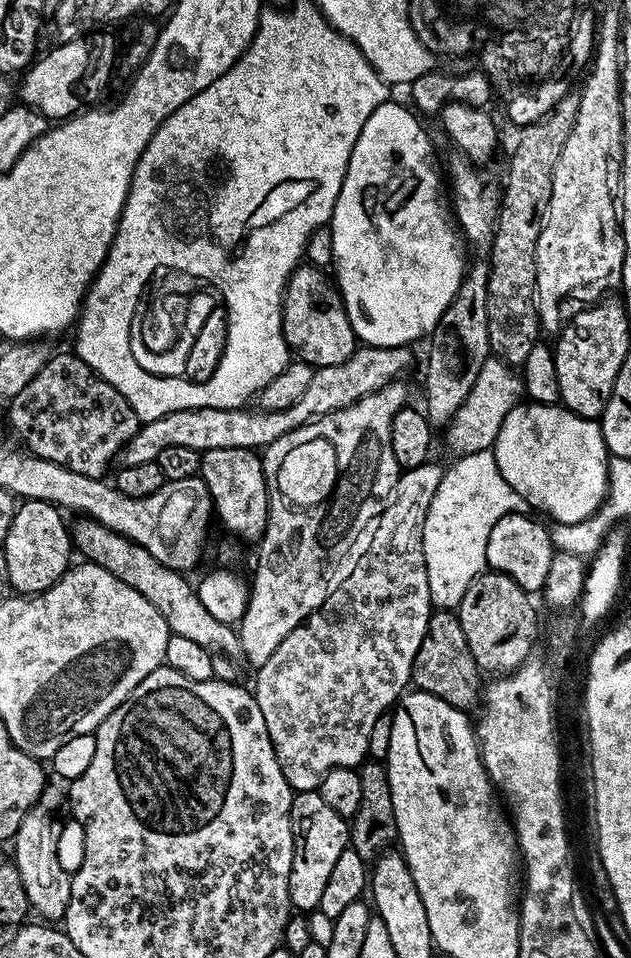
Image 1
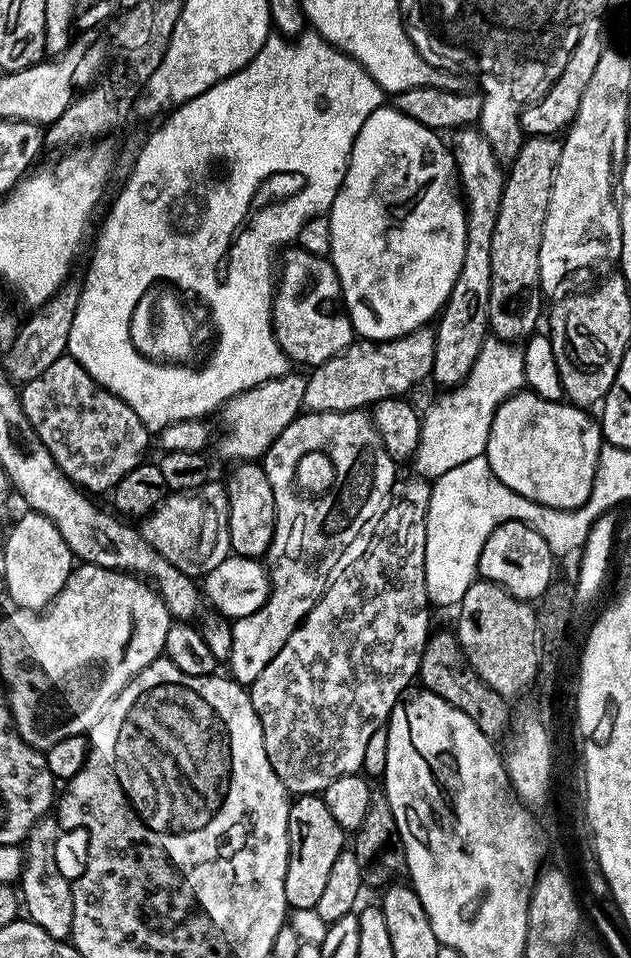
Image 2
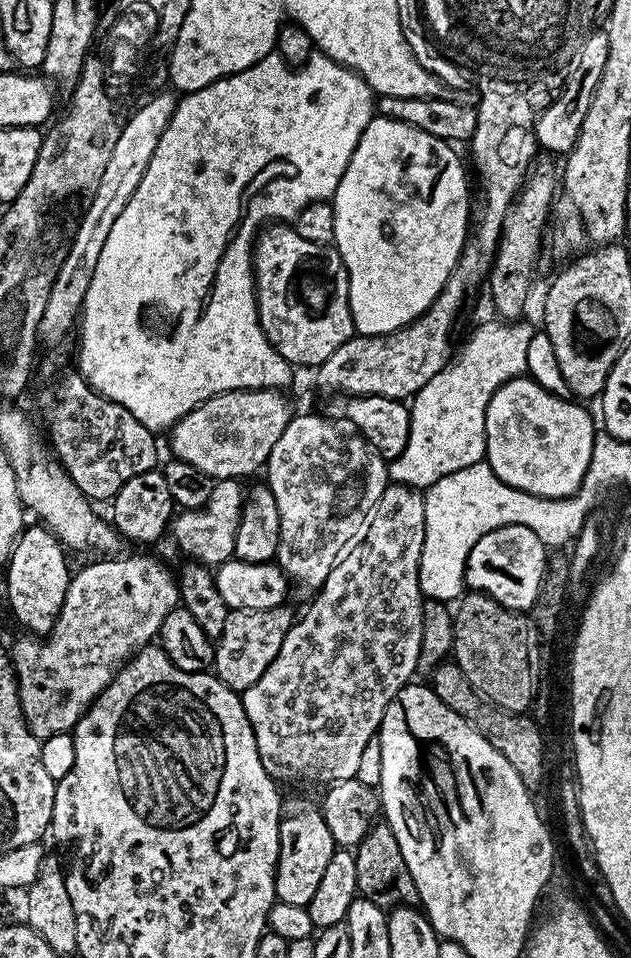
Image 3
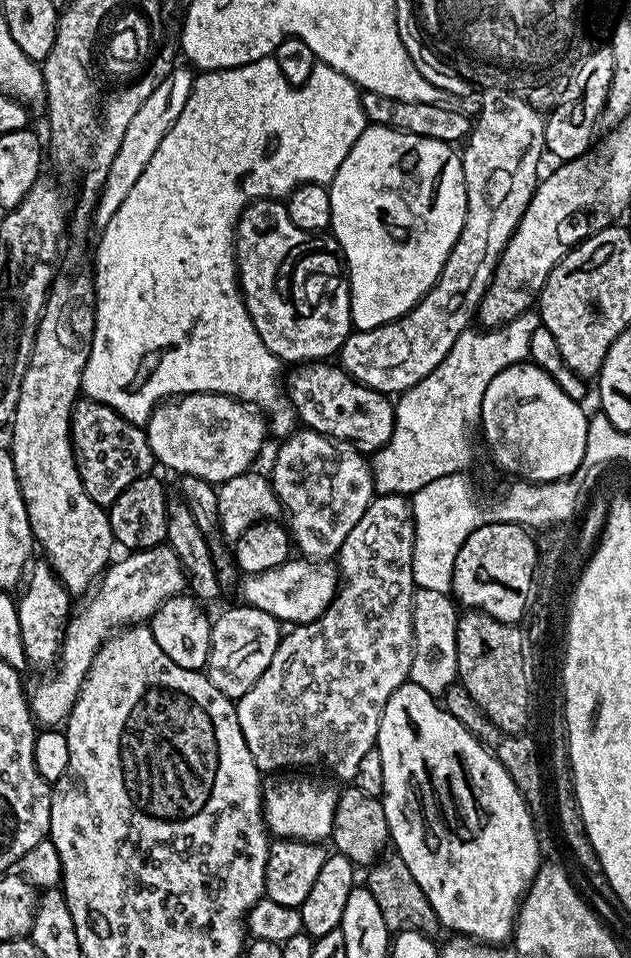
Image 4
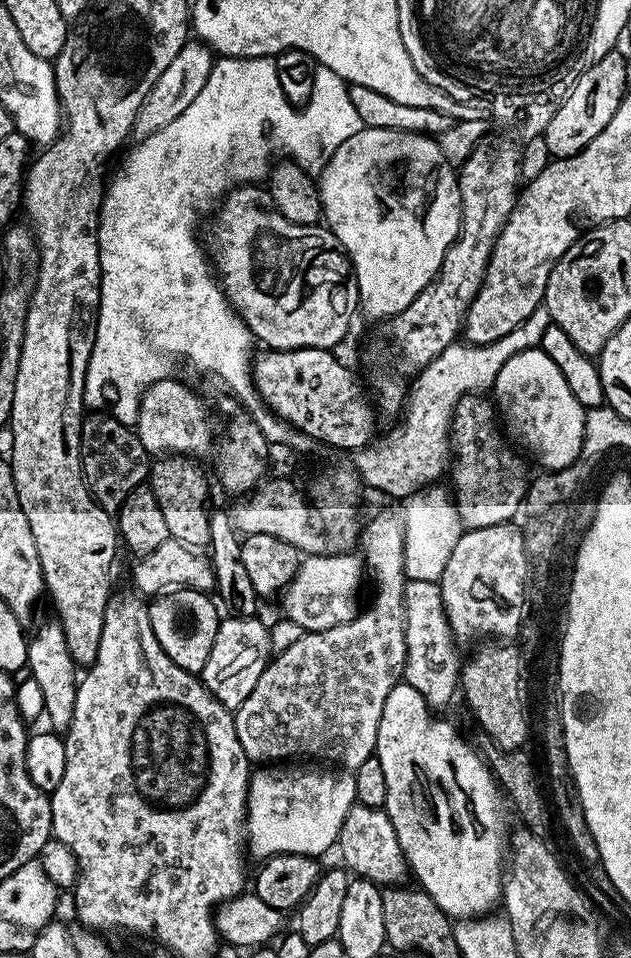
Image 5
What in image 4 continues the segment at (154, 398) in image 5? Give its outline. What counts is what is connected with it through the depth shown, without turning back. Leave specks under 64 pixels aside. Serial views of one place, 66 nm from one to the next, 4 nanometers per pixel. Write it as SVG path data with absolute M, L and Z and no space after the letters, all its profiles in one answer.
M191 392L188 396L169 398L157 404L152 417L148 419L146 431L152 458L157 465L165 464L175 474L197 476L217 486L249 471L255 465L252 463L256 455L264 448L264 439L270 436L263 415L257 414L244 401L234 396L223 396L220 392Z

